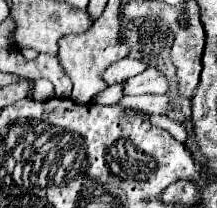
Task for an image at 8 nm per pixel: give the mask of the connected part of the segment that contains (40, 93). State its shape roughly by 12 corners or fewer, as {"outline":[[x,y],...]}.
{"outline":[[41,78],[35,82],[35,100],[49,100],[55,96],[53,84]]}

